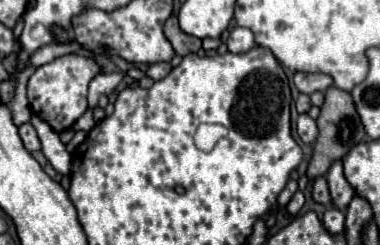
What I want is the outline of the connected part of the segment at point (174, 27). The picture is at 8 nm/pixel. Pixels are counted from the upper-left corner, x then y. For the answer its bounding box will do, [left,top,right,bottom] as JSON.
[165,16,201,56]

